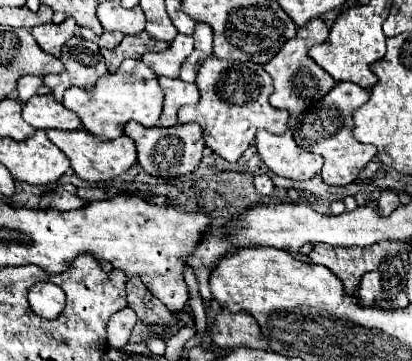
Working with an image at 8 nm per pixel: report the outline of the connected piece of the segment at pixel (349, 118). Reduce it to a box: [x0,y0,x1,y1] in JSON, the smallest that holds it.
[289,82,377,186]

